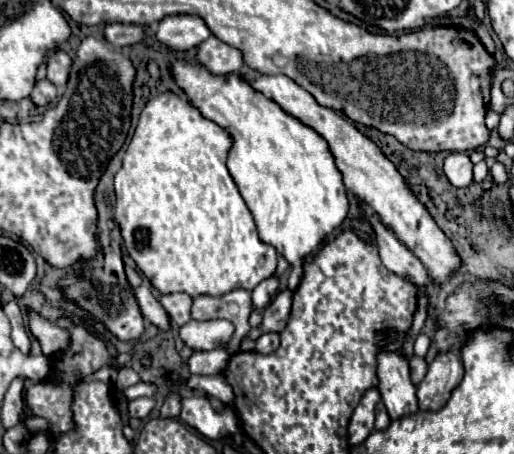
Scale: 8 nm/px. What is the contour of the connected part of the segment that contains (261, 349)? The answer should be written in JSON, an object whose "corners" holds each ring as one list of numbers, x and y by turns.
{"corners":[[266,333,266,335,262,335,262,337,256,341,254,351,256,351,256,353,262,353,262,355,268,355,268,353,276,351,278,345,280,345,278,333]]}

